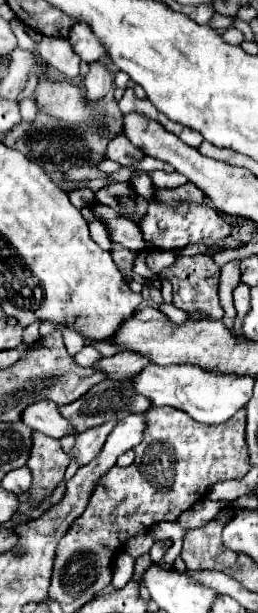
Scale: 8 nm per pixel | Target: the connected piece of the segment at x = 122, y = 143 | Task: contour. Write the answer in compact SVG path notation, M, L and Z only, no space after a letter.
M119 133L115 135L109 145L107 145L107 151L105 151L105 159L111 159L111 161L117 161L119 165L127 167L127 165L137 165L141 159L145 157L145 153L137 147L133 147L133 143L129 143L125 139L125 133Z

